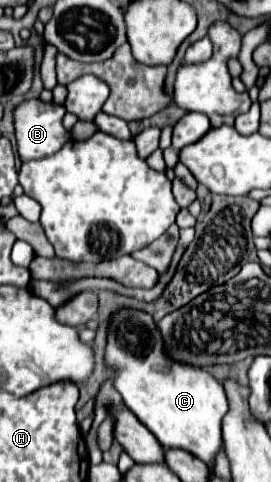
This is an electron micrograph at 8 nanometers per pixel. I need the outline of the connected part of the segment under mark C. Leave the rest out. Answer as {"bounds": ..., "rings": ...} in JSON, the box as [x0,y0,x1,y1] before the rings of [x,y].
{"bounds":[105,309,229,463],"rings":[[[117,309],[111,315],[105,345],[105,365],[111,371],[113,387],[123,397],[127,409],[169,449],[185,449],[209,463],[223,445],[221,419],[229,411],[223,385],[195,365],[181,365],[163,351],[163,337],[153,315],[137,309]]]}

